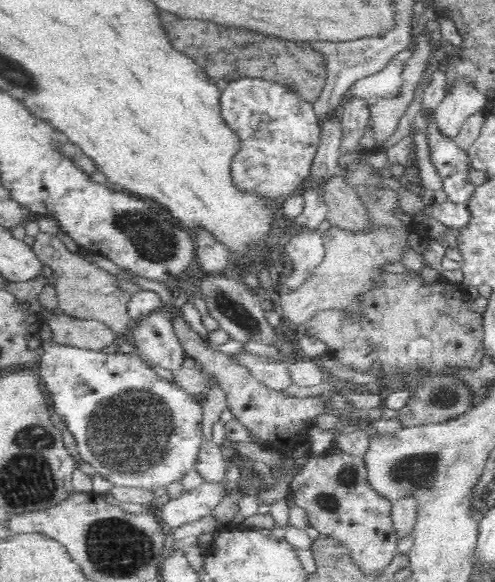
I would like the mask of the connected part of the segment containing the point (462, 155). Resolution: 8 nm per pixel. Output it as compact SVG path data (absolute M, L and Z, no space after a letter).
M421 107L421 114L427 120L426 137L429 147L431 148L430 159L435 166L437 173L444 183L444 191L448 197L455 203L468 203L475 191L477 185L473 185L469 179L470 171L473 170L470 164L468 151L463 150L456 143L453 137L447 137L441 133L434 116L435 109L426 109Z

